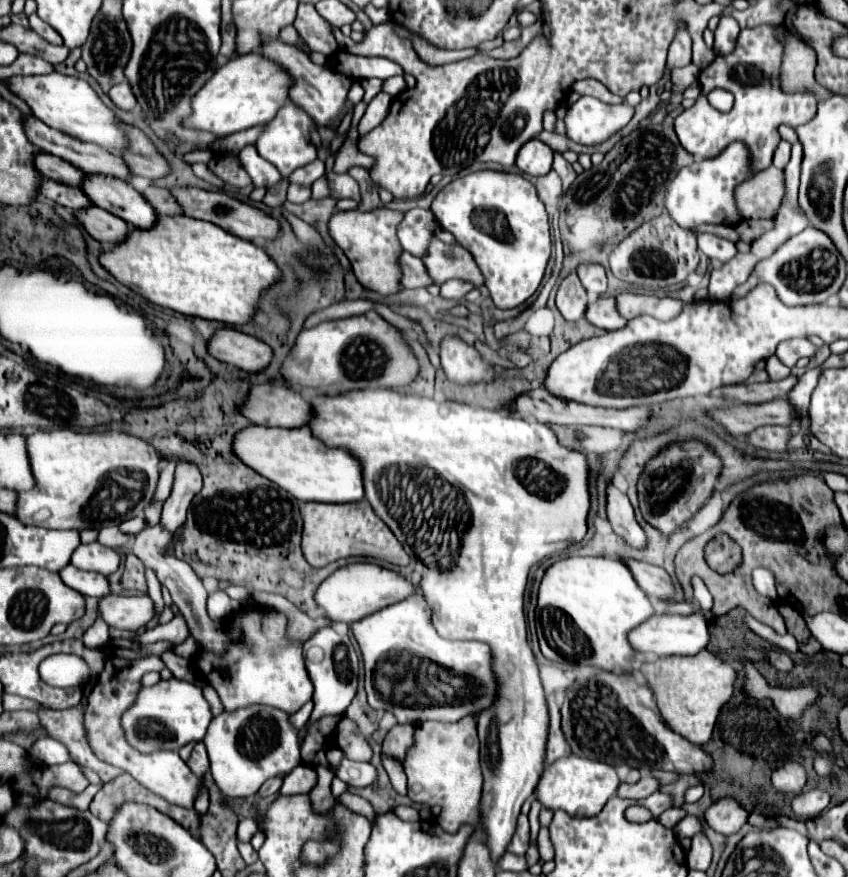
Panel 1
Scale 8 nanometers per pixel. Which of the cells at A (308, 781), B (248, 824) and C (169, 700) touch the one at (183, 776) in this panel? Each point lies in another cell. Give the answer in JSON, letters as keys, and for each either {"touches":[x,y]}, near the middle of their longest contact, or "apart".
{"A":"apart","B":"apart","C":{"touches":[127,739]}}

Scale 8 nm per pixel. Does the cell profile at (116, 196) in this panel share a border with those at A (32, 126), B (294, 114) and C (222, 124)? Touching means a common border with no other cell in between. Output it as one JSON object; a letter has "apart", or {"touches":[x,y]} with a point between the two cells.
{"A":{"touches":[108,174]},"B":"apart","C":"apart"}

